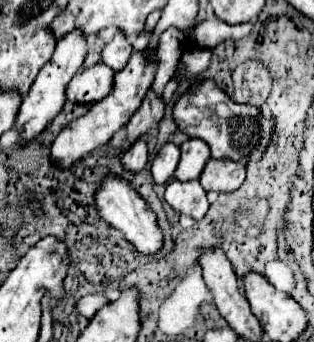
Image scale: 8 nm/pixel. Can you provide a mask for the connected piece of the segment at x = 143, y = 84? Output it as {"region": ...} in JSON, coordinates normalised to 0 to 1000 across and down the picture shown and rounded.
{"region":[[[424,152],[424,164],[411,170],[404,181],[404,199],[373,211],[366,216],[366,251],[360,251],[360,269],[303,298],[283,327],[245,351],[232,351],[226,363],[213,363],[188,398],[175,404],[175,415],[162,421],[162,468],[194,485],[194,491],[220,491],[226,480],[239,480],[245,468],[271,462],[277,450],[290,450],[303,433],[315,427],[334,427],[354,398],[411,357],[411,345],[436,327],[436,316],[449,310],[468,263],[481,257],[487,246],[487,228],[494,228],[494,211],[500,211],[500,181],[487,170],[468,164],[468,152]]]}

